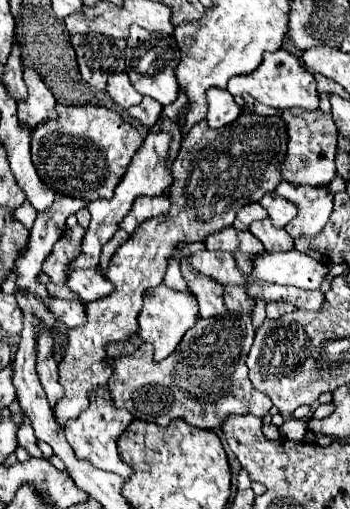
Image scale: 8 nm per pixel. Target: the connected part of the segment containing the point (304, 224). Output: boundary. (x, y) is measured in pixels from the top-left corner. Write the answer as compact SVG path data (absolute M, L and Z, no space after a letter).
M307 186L295 190L277 188L275 192L297 206L297 216L285 226L293 238L321 232L329 220L329 214L333 212L333 194L327 190L327 186Z

